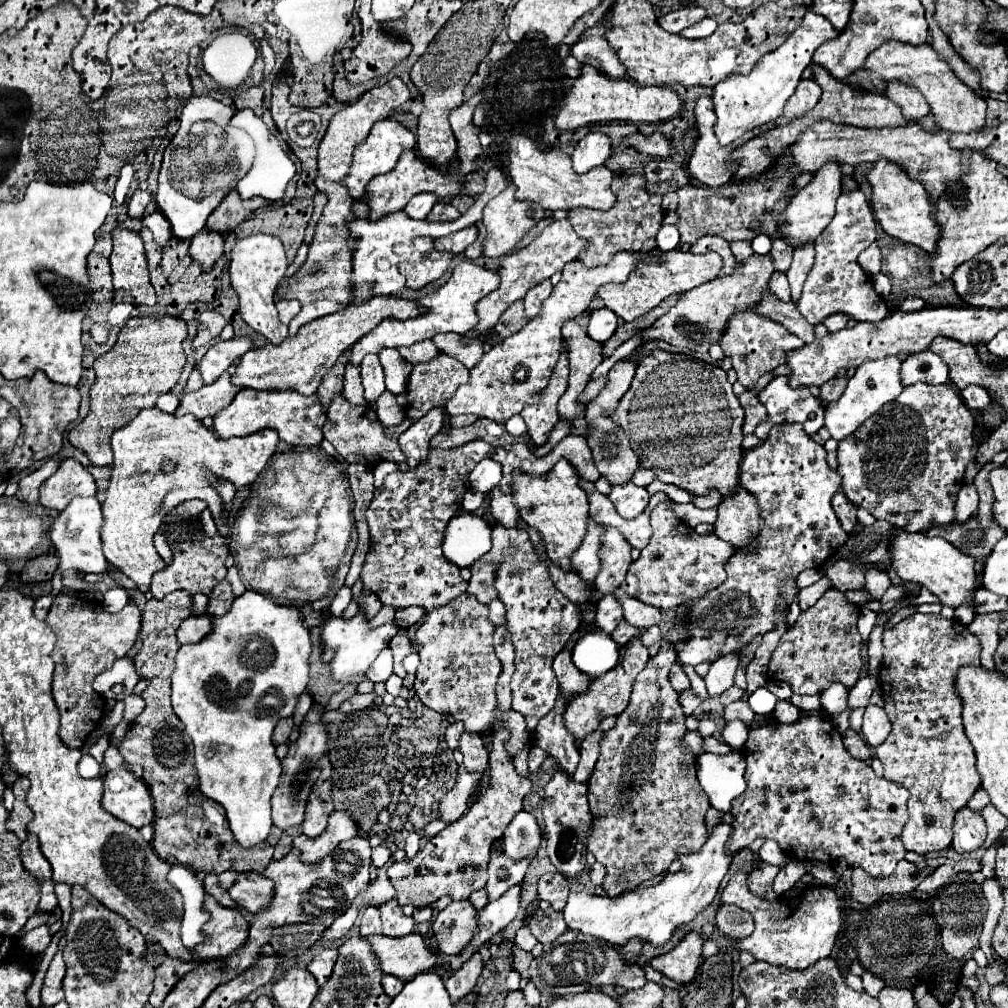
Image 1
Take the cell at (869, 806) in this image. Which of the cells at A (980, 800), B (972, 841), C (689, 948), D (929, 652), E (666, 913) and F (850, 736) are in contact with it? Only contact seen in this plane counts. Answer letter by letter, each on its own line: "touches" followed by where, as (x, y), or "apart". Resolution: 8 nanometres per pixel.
A: apart
B: apart
C: apart
D: touches (906, 806)
E: touches (728, 839)
F: touches (849, 752)

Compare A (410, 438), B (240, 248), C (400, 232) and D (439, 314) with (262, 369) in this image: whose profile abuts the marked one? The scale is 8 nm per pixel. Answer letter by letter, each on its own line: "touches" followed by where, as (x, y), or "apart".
A: apart
B: touches (278, 343)
C: touches (373, 296)
D: touches (391, 318)

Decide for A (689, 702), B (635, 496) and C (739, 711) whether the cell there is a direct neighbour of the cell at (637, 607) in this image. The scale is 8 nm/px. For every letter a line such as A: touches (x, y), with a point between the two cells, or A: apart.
A: apart
B: apart
C: apart

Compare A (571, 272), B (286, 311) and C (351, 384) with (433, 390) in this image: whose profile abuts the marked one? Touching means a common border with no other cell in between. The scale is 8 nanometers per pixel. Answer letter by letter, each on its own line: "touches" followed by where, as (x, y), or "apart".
A: touches (457, 388)
B: apart
C: apart

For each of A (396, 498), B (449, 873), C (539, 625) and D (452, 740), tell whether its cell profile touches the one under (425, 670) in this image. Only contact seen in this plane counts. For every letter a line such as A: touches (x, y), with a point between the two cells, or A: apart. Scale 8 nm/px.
A: touches (446, 603)
B: touches (505, 740)
C: touches (524, 719)
D: touches (459, 721)

